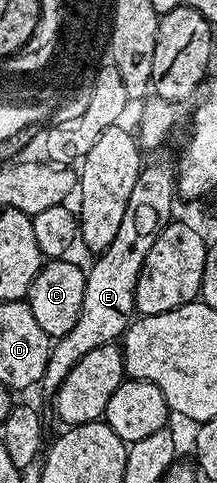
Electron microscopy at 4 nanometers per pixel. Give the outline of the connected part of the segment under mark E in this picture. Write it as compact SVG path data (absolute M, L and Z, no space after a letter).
M156 160L153 164L145 163L138 174L138 182L134 182L134 190L130 194L130 202L126 202L126 211L118 229L118 235L105 252L99 253L96 260L86 272L84 293L82 294L82 310L78 314L78 322L74 322L74 330L59 337L51 345L42 388L48 394L55 393L61 382L98 346L117 343L123 337L128 325L137 315L136 287L138 274L142 274L142 262L146 262L146 254L150 254L150 246L158 238L160 231L173 223L172 207L178 201L176 190L176 170L164 160Z

